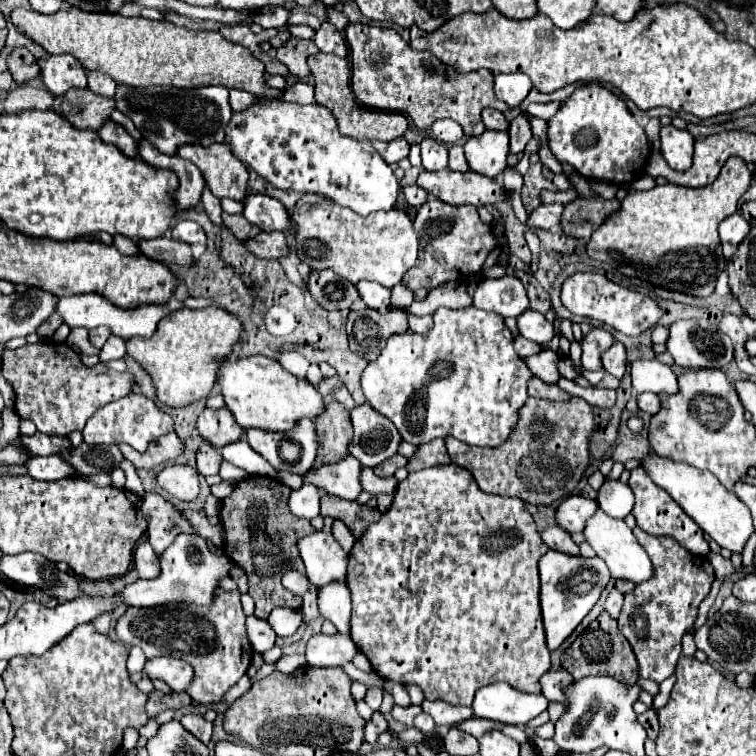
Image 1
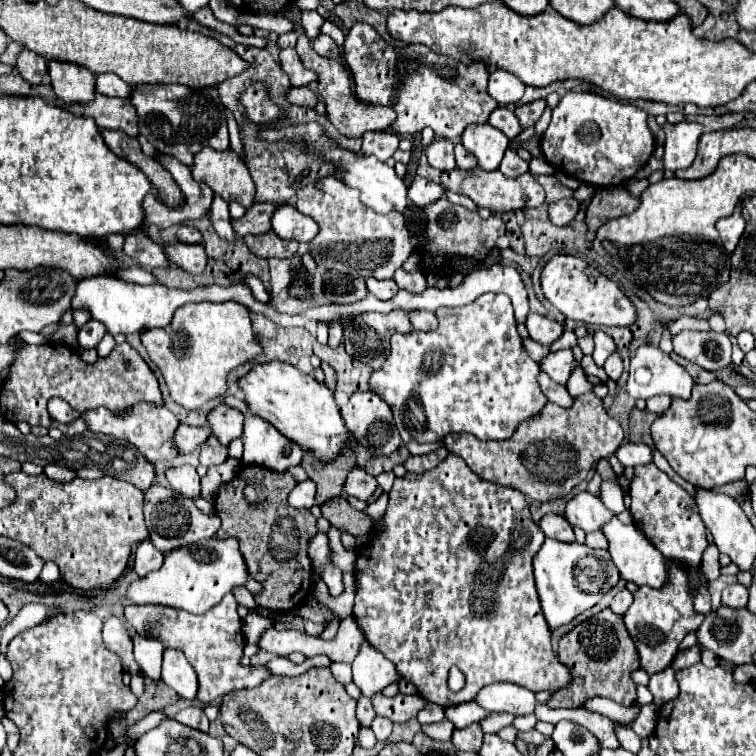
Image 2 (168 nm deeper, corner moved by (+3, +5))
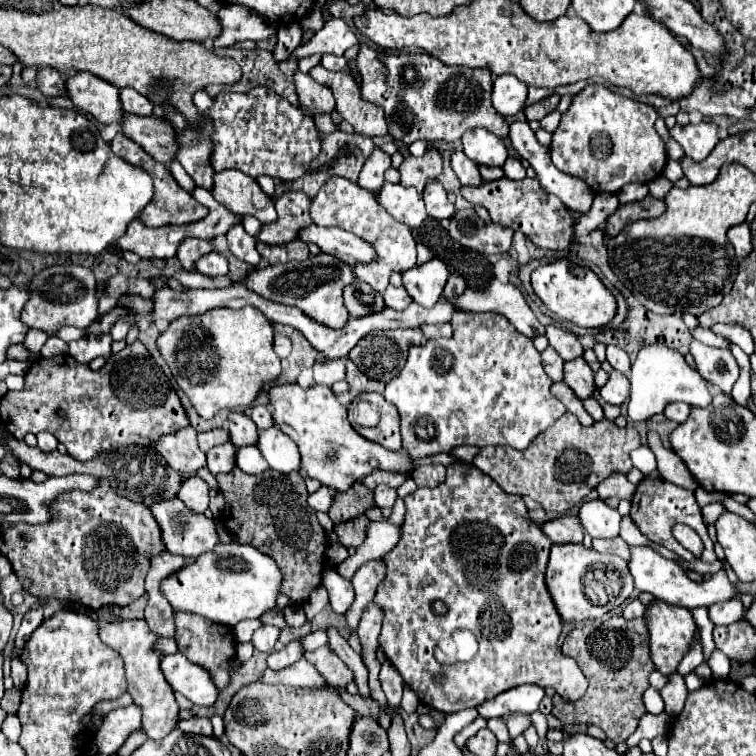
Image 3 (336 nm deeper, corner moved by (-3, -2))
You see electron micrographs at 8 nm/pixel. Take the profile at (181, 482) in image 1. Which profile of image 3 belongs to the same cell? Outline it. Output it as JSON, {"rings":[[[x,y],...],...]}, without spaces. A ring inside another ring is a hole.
{"rings":[[[190,476],[184,480],[178,498],[192,512],[204,512],[208,508],[208,484],[198,476]]]}

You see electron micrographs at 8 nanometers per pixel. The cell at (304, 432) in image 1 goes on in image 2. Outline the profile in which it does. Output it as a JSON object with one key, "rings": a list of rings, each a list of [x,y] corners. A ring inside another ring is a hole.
{"rings":[[[246,415],[244,421],[244,465],[260,465],[274,471],[286,471],[288,467],[296,467],[302,461],[302,447],[298,443],[288,441],[276,427],[268,421]]]}

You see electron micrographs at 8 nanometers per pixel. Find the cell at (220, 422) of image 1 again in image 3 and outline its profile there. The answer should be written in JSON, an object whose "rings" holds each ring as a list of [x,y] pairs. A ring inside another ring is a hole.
{"rings":[[[232,412],[228,416],[228,424],[230,424],[230,440],[236,448],[254,446],[258,442],[258,428],[250,416],[242,412]]]}

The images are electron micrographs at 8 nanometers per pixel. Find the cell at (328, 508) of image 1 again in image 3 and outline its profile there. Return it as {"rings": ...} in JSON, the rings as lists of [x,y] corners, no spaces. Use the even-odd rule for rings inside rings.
{"rings":[[[362,516],[362,518],[354,518],[354,522],[336,524],[336,526],[334,526],[334,532],[338,534],[338,540],[340,540],[346,548],[350,548],[350,546],[358,548],[358,546],[364,542],[364,538],[366,538],[366,528],[368,528],[368,524],[370,524],[370,520],[368,520],[366,516]]]}

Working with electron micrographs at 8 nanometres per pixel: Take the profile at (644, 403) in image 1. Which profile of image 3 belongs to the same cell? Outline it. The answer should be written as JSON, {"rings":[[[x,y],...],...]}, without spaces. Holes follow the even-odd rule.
{"rings":[[[676,402],[676,404],[670,404],[670,406],[664,410],[664,416],[666,416],[668,420],[676,422],[676,424],[682,424],[682,422],[688,420],[690,410],[692,410],[690,404],[686,404],[686,402]]]}

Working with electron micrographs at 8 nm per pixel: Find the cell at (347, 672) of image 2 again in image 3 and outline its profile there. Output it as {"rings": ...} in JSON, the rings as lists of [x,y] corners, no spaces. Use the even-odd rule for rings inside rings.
{"rings":[[[322,646],[322,648],[314,650],[314,652],[310,652],[310,654],[306,656],[306,660],[308,660],[310,664],[314,664],[316,670],[318,670],[330,684],[334,684],[334,686],[342,686],[342,688],[344,688],[344,686],[348,686],[348,684],[352,682],[352,678],[354,678],[352,670],[332,652],[330,646]]]}

